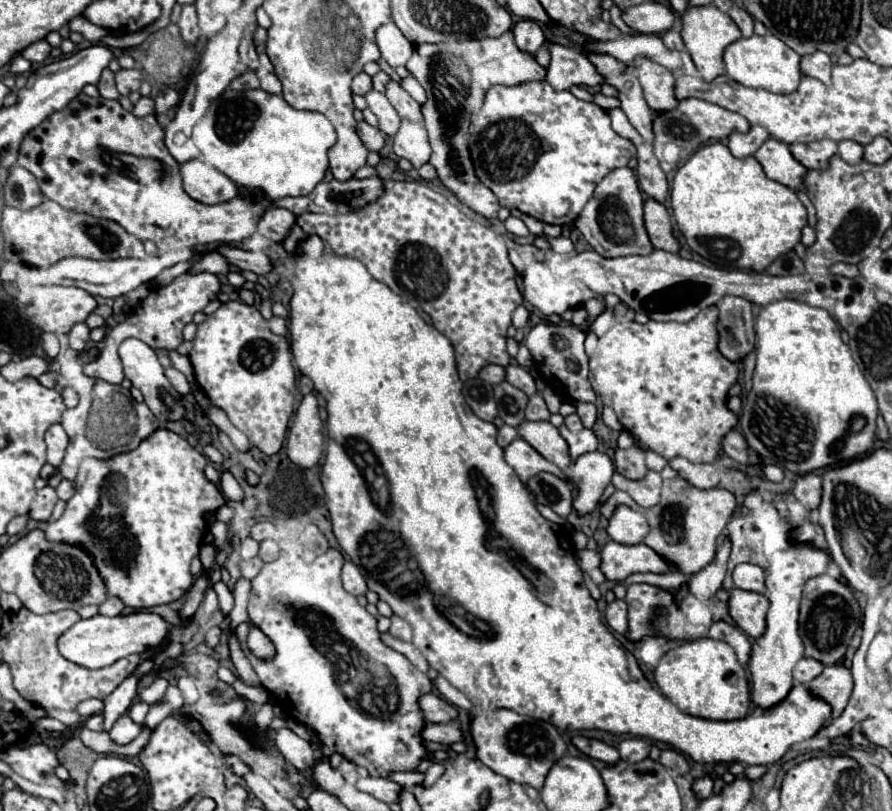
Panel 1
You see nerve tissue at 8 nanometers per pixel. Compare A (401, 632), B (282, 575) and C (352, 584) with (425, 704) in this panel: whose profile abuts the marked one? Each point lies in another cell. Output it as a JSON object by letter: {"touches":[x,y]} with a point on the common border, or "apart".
{"A":"apart","B":{"touches":[420,708]},"C":"apart"}

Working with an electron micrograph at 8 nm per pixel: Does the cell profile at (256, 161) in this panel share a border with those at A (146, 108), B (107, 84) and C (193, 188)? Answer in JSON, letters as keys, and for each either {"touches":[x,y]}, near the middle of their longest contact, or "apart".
{"A":"apart","B":"apart","C":{"touches":[221,172]}}

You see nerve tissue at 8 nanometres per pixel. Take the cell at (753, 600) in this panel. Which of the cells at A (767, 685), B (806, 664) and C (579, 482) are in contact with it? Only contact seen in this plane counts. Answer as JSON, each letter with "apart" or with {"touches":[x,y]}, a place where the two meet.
{"A":{"touches":[765,618]},"B":"apart","C":"apart"}

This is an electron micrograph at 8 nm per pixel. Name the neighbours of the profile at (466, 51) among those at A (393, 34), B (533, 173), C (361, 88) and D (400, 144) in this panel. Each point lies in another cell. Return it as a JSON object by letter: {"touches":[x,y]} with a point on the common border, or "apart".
{"A":{"touches":[411,55]},"B":{"touches":[469,135]},"C":"apart","D":{"touches":[428,141]}}

